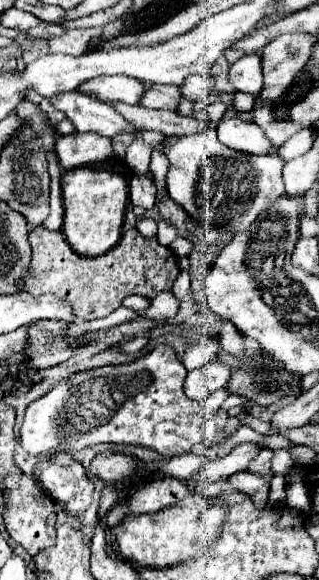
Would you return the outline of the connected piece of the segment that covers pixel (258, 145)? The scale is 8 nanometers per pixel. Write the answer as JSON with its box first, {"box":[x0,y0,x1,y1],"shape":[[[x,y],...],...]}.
{"box":[217,119,271,155],"shape":[[[221,119],[217,125],[219,141],[235,151],[251,153],[251,155],[267,155],[271,149],[269,139],[253,121],[243,119]]]}

